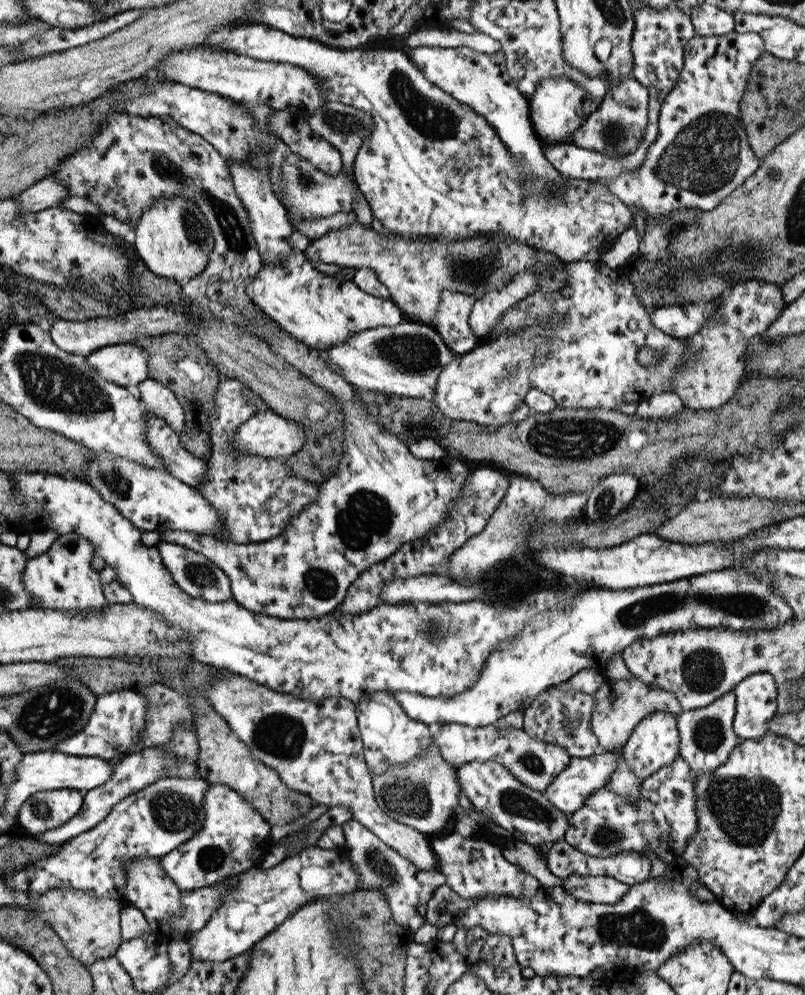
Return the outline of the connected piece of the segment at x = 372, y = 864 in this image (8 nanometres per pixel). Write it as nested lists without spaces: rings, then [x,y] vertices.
[[[350,819],[341,824],[344,831],[345,845],[343,850],[348,855],[352,866],[360,874],[360,888],[366,890],[382,889],[388,902],[392,917],[400,926],[409,931],[418,930],[426,923],[426,910],[432,898],[433,890],[446,885],[446,878],[439,871],[424,872],[412,865],[406,857],[390,849],[374,833],[366,829],[357,820]]]

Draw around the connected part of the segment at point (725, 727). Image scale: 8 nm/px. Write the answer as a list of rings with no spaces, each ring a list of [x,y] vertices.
[[[730,691],[717,698],[712,704],[683,711],[681,715],[677,715],[679,754],[687,762],[693,777],[712,772],[728,764],[730,753],[735,746],[742,743],[742,738],[733,729],[736,705],[735,694]]]

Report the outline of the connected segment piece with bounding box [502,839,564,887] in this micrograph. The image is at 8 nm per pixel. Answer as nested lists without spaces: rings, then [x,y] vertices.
[[[519,839],[512,846],[502,846],[502,857],[508,863],[518,865],[524,873],[528,873],[538,879],[538,883],[542,887],[561,887],[562,882],[564,882],[564,880],[550,873],[546,864],[536,856],[536,852],[534,852],[534,848],[531,845],[525,844]]]

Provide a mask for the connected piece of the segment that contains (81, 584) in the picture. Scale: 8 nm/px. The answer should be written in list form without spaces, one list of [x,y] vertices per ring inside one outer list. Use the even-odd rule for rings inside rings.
[[[68,533],[59,535],[44,554],[28,559],[22,578],[27,593],[33,596],[33,604],[29,608],[58,609],[71,613],[87,613],[88,611],[101,613],[106,600],[103,595],[103,584],[100,583],[99,570],[94,569],[91,563],[95,554],[95,548],[89,540],[79,534]]]

